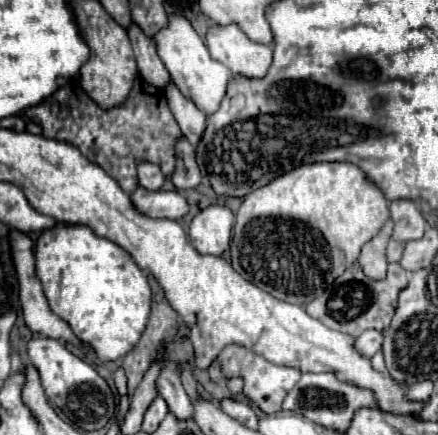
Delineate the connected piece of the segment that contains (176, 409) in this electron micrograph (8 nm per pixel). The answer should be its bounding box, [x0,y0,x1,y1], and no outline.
[156,367,194,419]

